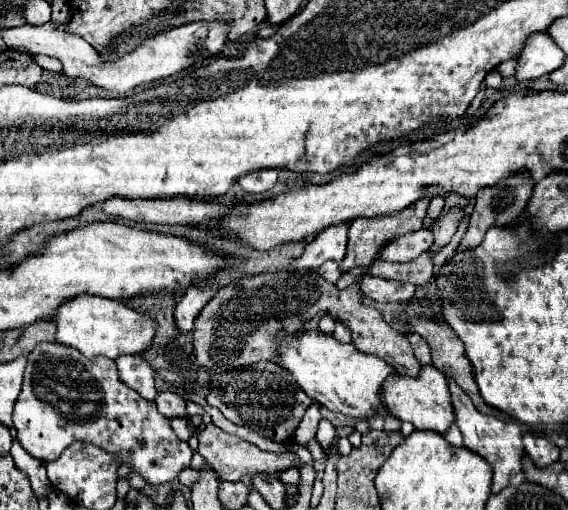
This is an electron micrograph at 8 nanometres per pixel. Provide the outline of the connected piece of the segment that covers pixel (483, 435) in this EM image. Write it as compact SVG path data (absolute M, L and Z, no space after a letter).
M448 383L450 387L450 395L452 395L452 409L454 409L454 417L456 417L456 425L460 427L462 435L464 435L464 447L468 447L470 451L478 453L480 457L484 457L492 469L494 469L494 479L492 479L492 493L502 491L508 485L518 485L524 481L524 473L522 473L522 439L520 439L520 425L518 423L506 423L500 421L492 415L482 415L470 401L470 397L458 387L458 383Z

